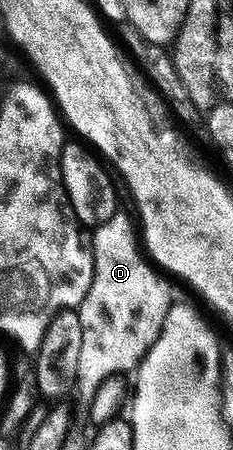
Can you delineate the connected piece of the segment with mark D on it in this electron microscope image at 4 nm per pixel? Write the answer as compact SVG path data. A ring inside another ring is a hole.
M118 213L114 217L110 217L110 219L102 225L93 228L90 235L90 246L92 249L92 256L94 257L94 277L91 279L90 289L87 290L86 297L78 308L80 320L82 321L82 344L81 352L78 353L78 369L76 370L76 377L74 380L74 391L77 391L79 399L83 402L82 405L86 407L91 405L94 394L98 391L98 385L100 385L102 381L113 378L117 373L124 373L120 371L128 371L131 367L133 370L133 368L139 364L140 360L143 359L144 354L154 345L154 341L158 341L158 337L162 333L162 321L166 321L166 313L170 313L170 309L174 302L172 287L167 283L169 280L146 258L145 252L142 250L141 240L138 238L137 224L134 222L133 216L131 214L129 215L130 216L124 215L124 213Z

